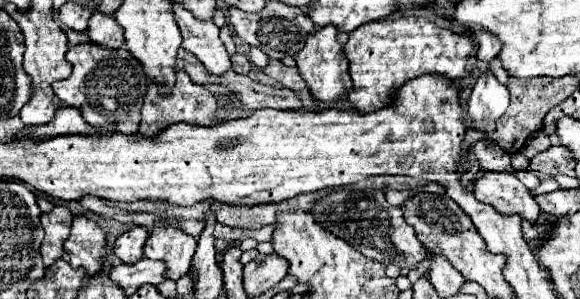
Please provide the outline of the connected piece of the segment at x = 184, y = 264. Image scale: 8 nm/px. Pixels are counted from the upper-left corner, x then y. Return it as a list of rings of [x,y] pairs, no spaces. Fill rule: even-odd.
[[[165,220],[153,226],[145,244],[145,258],[167,262],[167,278],[177,280],[191,268],[191,258],[197,248],[197,238],[185,230],[167,224]]]

